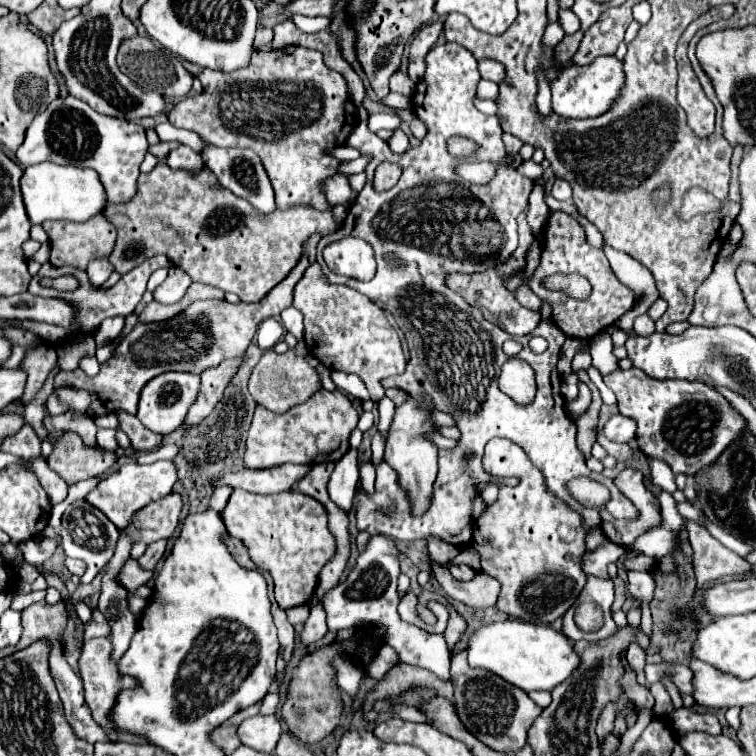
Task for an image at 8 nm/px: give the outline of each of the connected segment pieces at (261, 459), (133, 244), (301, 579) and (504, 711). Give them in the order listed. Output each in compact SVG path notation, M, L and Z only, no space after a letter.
M318 390L310 400L298 404L282 414L270 412L268 408L256 406L252 426L248 430L244 466L248 468L270 468L286 462L292 464L316 464L334 462L348 452L350 432L358 424L358 412L340 390Z
M160 162L150 174L140 174L138 194L126 204L106 206L104 216L116 226L118 240L110 254L114 270L126 274L144 258L164 254L168 260L182 268L194 282L216 286L224 292L234 292L244 302L262 300L274 286L278 286L290 270L302 258L302 244L314 232L330 234L336 230L336 222L330 210L314 210L312 206L290 206L288 210L276 208L272 214L260 214L244 198L220 188L212 174L186 176L184 170L172 170L166 162Z
M236 488L220 512L226 532L244 542L252 562L270 572L278 606L288 610L292 606L306 604L318 584L318 574L332 558L336 544L326 526L326 508L312 496L286 490L274 496L252 494Z
M460 652L452 658L450 664L452 686L454 686L454 706L456 712L470 734L474 734L488 748L502 754L516 754L526 746L528 728L538 718L542 708L528 698L528 694L512 684L506 684L500 676L492 672L472 670L466 664L466 652Z

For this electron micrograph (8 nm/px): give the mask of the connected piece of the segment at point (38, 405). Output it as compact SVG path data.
M50 376L50 380L46 382L46 388L42 388L42 392L38 392L38 400L30 406L24 408L24 420L36 430L36 434L44 440L46 438L46 430L42 428L42 420L44 420L44 410L46 410L46 398L50 396L52 392L52 382L54 382L54 376Z

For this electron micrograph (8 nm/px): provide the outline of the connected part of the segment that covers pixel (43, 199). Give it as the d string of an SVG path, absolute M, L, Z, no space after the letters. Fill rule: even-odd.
M42 162L28 166L20 180L24 206L32 224L42 224L46 220L72 220L86 222L88 218L100 214L106 204L106 194L102 182L94 170L58 166L54 162Z

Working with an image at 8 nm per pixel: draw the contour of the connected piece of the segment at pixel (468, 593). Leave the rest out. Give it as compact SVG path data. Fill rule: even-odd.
M426 556L426 562L432 574L436 576L438 584L450 598L474 608L488 608L496 604L496 598L500 594L500 584L486 572L478 572L470 582L458 582L450 576L450 570L444 568L444 564L432 560L430 556Z

